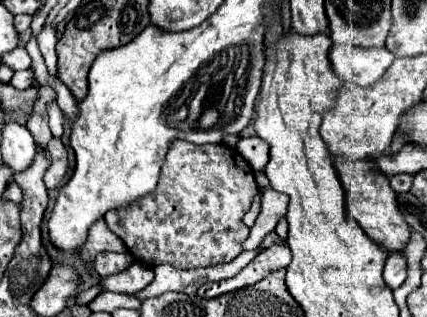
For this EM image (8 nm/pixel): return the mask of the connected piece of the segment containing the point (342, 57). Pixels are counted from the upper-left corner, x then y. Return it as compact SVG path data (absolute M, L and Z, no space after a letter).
M333 45L329 51L333 71L343 79L361 87L373 85L395 61L389 49L363 49L355 45Z

